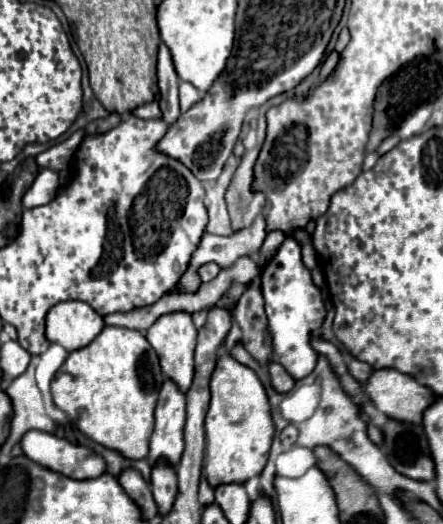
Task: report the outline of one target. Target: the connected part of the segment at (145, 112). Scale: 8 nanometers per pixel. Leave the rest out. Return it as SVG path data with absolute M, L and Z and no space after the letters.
M153 101L153 103L147 103L147 105L143 105L143 107L137 107L137 109L133 111L133 115L141 117L141 119L159 119L163 113L161 113L159 103Z

